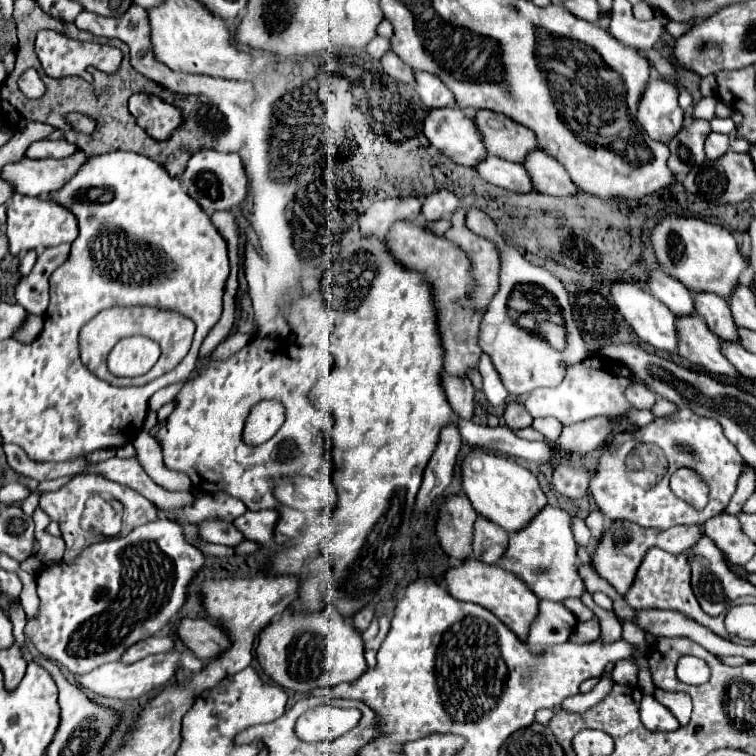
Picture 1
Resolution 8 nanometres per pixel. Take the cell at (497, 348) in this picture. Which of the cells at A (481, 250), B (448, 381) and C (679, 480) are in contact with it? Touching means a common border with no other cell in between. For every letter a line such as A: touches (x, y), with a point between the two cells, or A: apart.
A: touches (497, 252)
B: apart
C: apart

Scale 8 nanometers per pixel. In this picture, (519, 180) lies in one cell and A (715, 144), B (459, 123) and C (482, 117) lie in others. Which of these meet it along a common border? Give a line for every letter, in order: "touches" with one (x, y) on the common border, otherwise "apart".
A: apart
B: touches (480, 161)
C: touches (503, 158)

